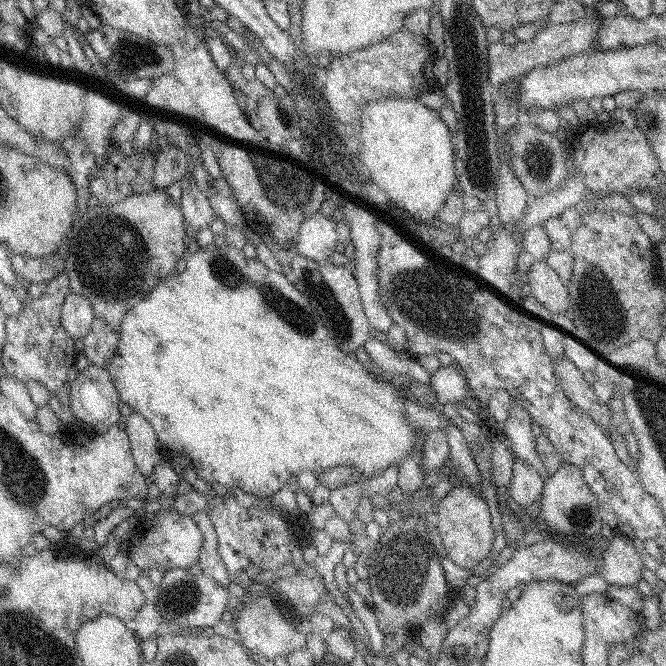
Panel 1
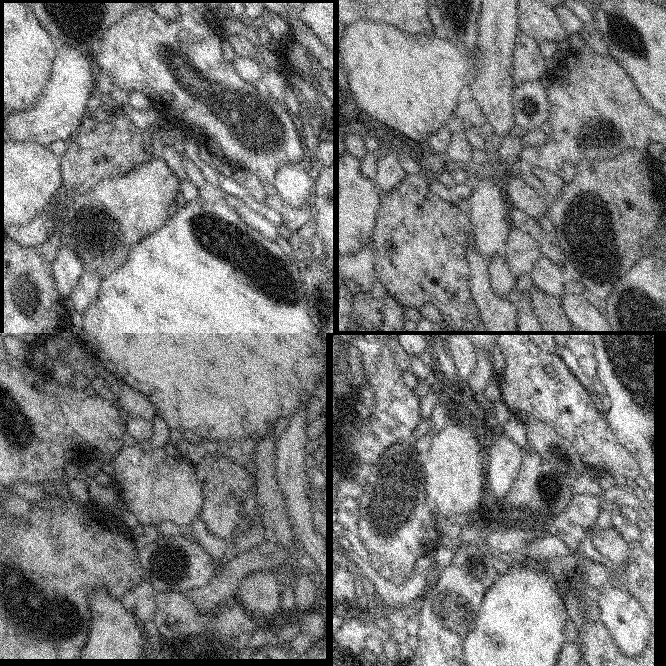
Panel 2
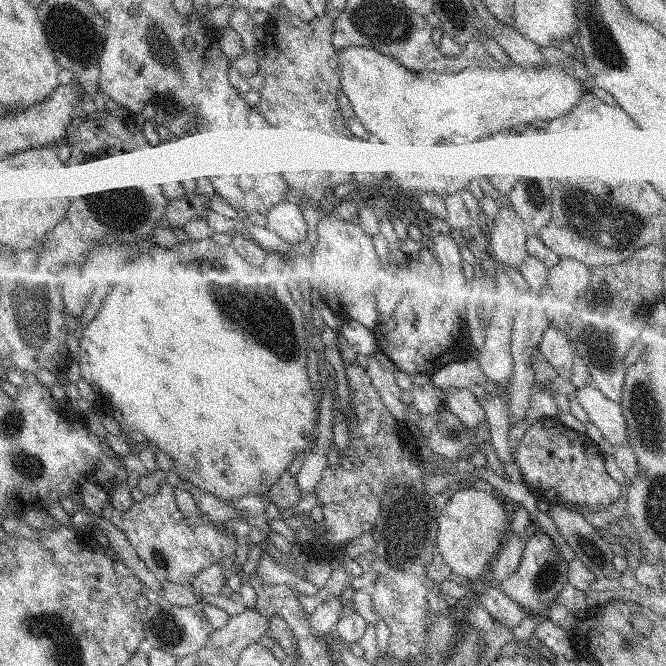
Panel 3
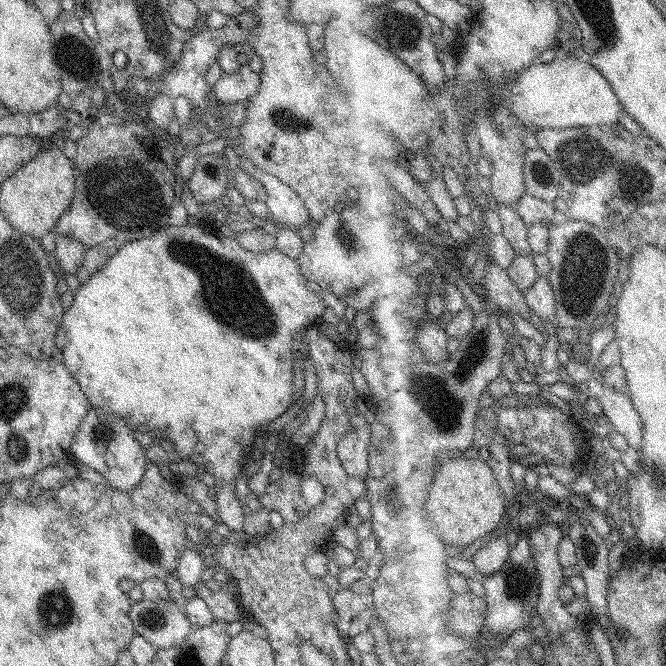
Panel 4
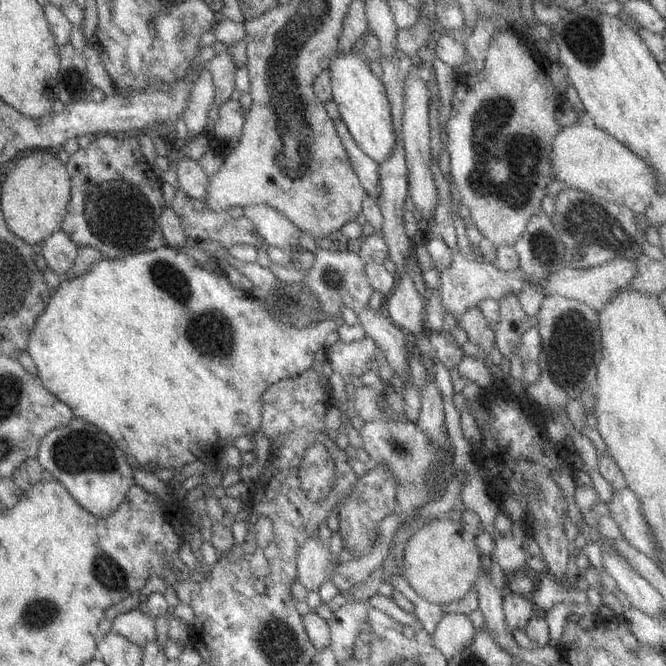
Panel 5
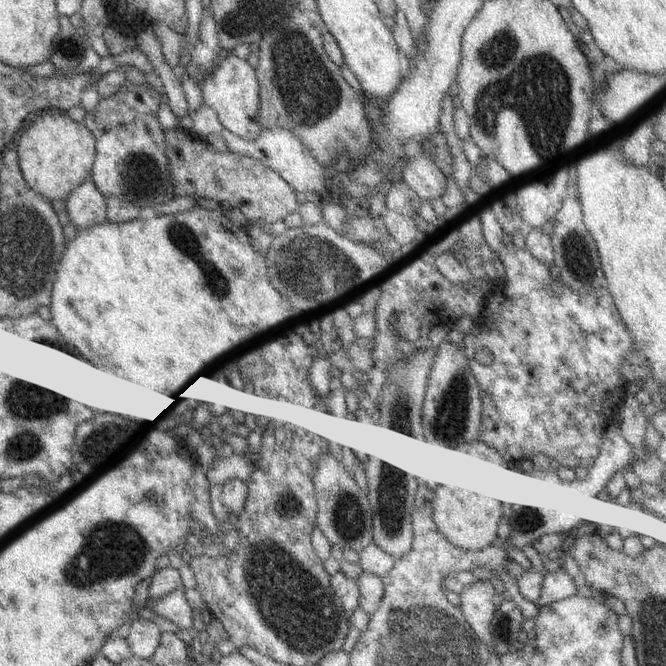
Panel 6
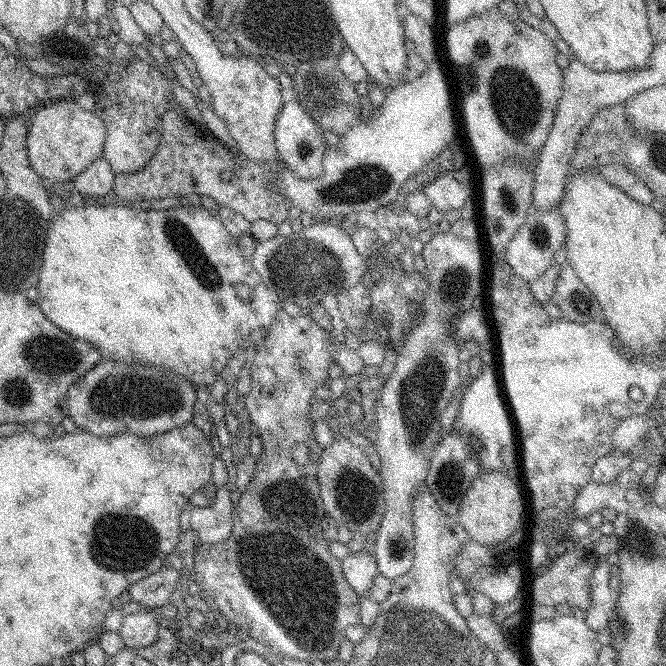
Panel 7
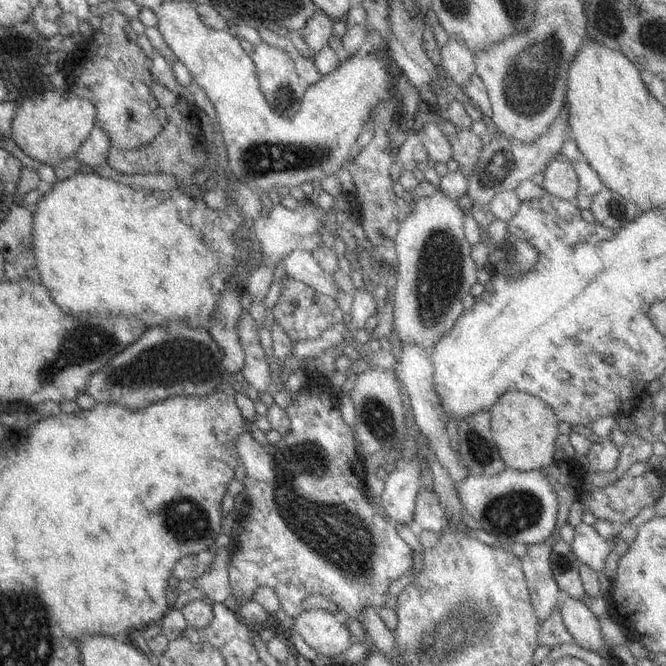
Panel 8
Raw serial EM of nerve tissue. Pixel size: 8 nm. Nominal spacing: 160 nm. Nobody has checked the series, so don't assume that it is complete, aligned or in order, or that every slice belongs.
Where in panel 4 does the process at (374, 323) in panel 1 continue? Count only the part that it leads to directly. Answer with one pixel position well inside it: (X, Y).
(343, 254)

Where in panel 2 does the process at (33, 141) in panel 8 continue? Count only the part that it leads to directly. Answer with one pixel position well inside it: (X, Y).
(17, 180)

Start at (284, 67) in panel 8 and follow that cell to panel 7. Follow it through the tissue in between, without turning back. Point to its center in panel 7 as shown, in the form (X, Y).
(298, 143)

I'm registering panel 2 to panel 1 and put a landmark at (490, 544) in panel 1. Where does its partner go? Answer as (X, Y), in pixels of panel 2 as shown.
(479, 499)

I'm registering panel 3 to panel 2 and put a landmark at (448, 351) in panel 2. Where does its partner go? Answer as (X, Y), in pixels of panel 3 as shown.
(472, 424)

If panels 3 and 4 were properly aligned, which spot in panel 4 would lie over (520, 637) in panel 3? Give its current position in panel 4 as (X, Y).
(512, 619)

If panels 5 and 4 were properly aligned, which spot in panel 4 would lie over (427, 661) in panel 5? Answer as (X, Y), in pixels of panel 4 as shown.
(462, 601)

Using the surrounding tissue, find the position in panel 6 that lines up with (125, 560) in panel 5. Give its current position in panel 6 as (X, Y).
(138, 528)

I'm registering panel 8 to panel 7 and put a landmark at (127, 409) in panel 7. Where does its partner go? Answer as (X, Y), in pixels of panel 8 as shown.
(155, 391)

